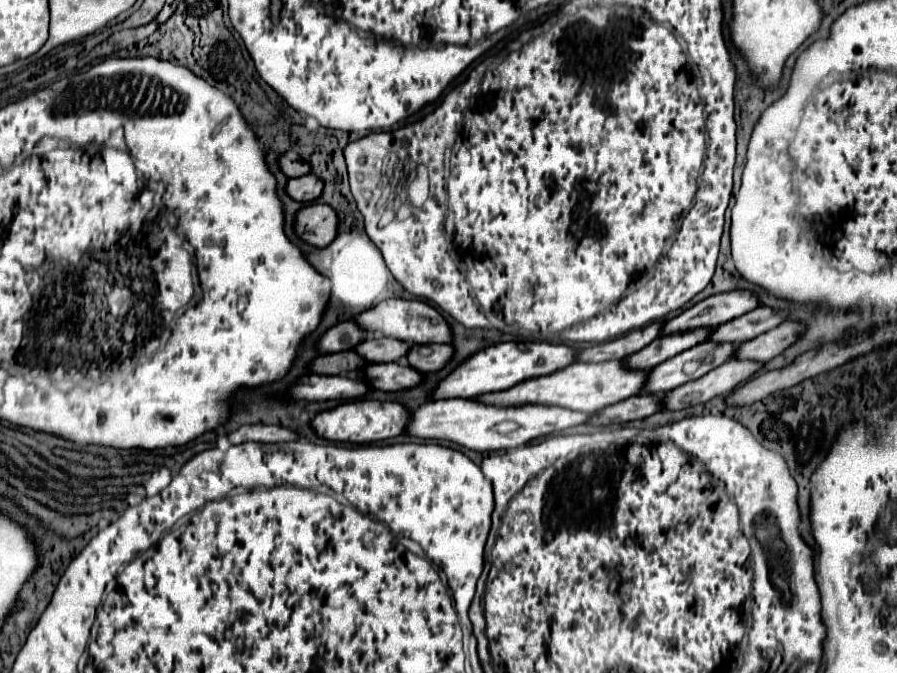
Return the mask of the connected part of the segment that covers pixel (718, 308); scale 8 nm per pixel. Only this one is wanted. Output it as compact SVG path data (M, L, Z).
M731 291L719 293L703 299L691 309L683 311L679 317L667 321L661 327L659 337L667 337L673 333L685 333L699 327L715 327L729 319L735 319L757 307L757 297L749 291Z

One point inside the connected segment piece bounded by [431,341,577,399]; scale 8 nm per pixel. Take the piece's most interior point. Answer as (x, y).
(501, 366)

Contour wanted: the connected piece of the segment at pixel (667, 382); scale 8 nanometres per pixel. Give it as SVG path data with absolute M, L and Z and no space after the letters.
M701 343L695 345L677 357L671 357L663 361L661 365L653 367L647 375L643 393L649 395L663 395L665 391L671 391L687 381L699 379L717 365L723 365L731 359L737 345L733 343Z

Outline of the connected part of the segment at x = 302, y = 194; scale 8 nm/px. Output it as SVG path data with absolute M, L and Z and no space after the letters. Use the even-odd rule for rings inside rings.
M311 173L303 175L303 177L289 179L287 187L285 187L285 193L293 201L309 203L309 201L313 201L313 199L317 199L321 195L321 181Z

